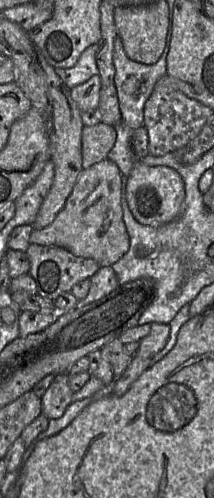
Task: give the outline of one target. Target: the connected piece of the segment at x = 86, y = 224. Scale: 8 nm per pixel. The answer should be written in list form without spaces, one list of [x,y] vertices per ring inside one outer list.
[[[109,158],[83,169],[63,209],[49,226],[33,229],[30,243],[62,247],[77,257],[94,260],[101,267],[112,267],[125,256],[130,246],[121,205],[123,177],[119,167]]]

